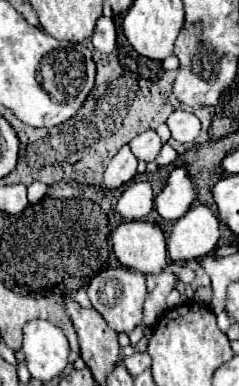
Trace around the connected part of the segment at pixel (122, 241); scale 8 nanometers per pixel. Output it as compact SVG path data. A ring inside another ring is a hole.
M124 221L112 231L112 249L118 261L138 273L160 273L168 263L164 233L148 221Z

